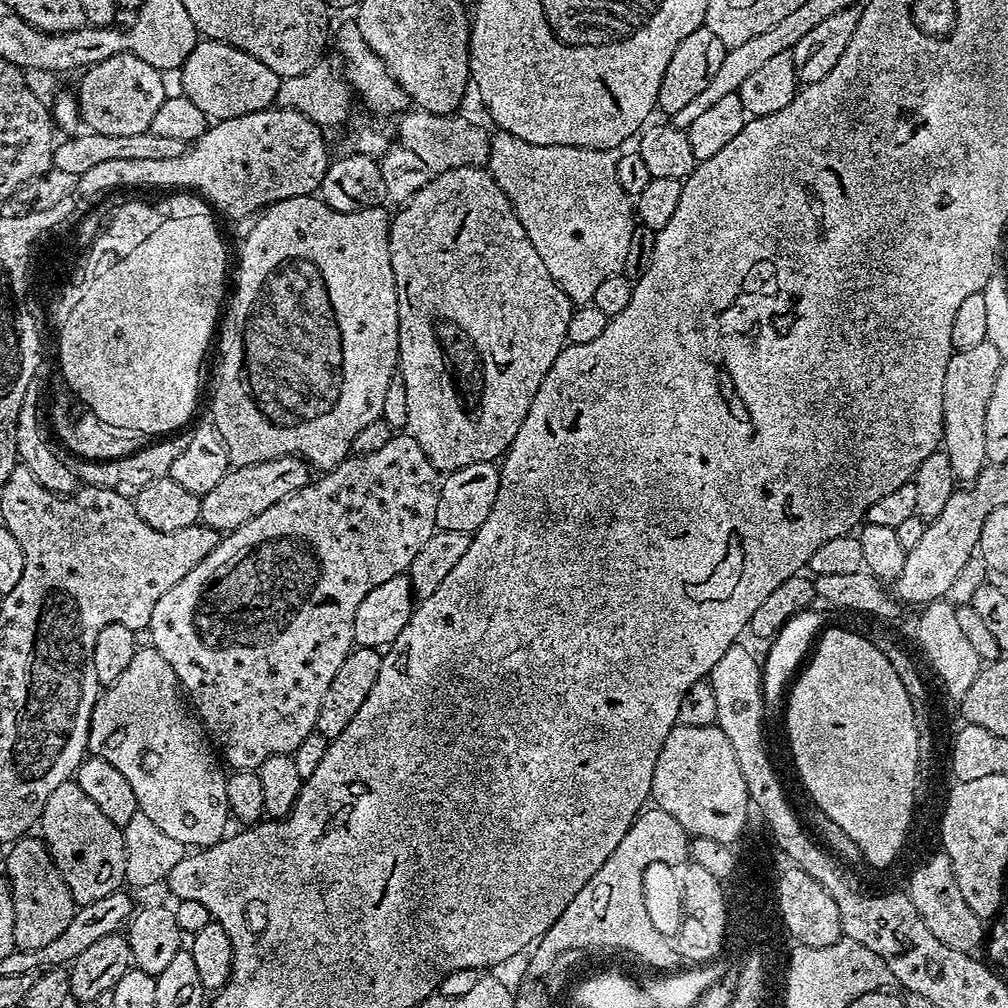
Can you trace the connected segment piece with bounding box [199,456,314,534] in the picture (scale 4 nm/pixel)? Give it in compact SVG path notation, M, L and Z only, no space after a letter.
M279 456L266 462L233 467L222 478L222 482L214 486L214 490L200 497L199 523L221 534L230 533L250 522L250 518L258 518L258 514L270 510L270 506L282 502L299 488L305 488L313 476L313 469L302 456Z

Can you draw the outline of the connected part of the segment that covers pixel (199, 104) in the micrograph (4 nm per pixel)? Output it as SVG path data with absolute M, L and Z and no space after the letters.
M217 40L197 41L181 69L184 96L214 122L271 107L276 101L282 79L253 55Z

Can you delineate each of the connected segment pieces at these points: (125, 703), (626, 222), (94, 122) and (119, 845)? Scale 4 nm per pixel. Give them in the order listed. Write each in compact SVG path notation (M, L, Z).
M137 647L134 658L130 658L130 666L122 670L122 678L101 691L100 699L92 711L88 752L110 762L110 766L116 767L124 775L126 782L134 786L134 798L139 812L146 814L163 833L175 841L203 850L223 840L229 831L230 809L226 798L228 776L203 724L195 715L190 714L189 705L182 695L170 662L166 662L166 658L162 658L156 648Z
M497 131L491 137L488 173L502 186L502 194L512 201L512 208L526 230L526 238L538 250L550 278L558 282L573 305L590 304L594 290L605 278L623 273L626 254L630 251L630 234L638 227L634 200L618 182L618 158L621 153L611 148L579 148L578 146L534 146L522 142L514 134Z
M119 52L117 56L99 60L81 75L84 77L80 80L78 99L83 123L98 134L142 134L149 131L154 122L154 114L158 114L158 106L162 106L165 98L160 74L161 72L154 70L154 66L149 66L142 62L142 58L129 52Z
M75 779L62 782L46 798L38 832L77 905L93 904L98 898L106 898L106 894L121 891L127 860L123 831L94 806Z

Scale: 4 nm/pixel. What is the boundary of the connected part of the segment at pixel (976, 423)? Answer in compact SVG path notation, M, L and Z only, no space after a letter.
M983 340L978 346L970 346L970 350L953 351L946 366L946 379L942 385L942 450L950 458L950 470L954 470L957 481L964 486L971 485L986 466L986 406L1001 363L997 347Z

